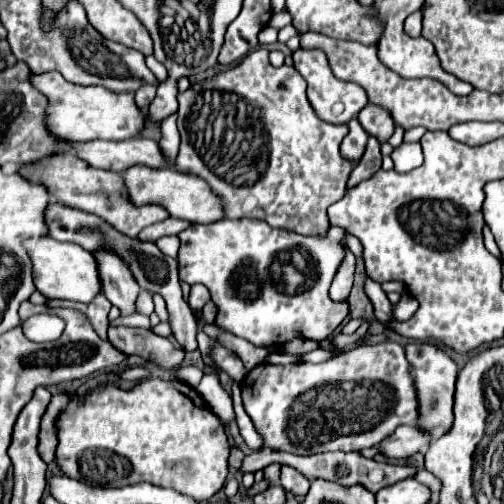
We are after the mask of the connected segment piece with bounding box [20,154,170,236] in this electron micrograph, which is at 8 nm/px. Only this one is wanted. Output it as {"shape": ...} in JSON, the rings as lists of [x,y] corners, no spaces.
{"shape":[[[62,154],[62,156],[52,156],[46,164],[34,164],[30,168],[20,170],[22,176],[34,182],[44,182],[54,200],[70,206],[70,208],[82,208],[84,212],[102,216],[108,220],[108,224],[114,224],[120,232],[126,232],[128,236],[138,236],[138,232],[154,222],[166,220],[170,214],[166,208],[158,204],[144,204],[144,206],[134,206],[130,198],[126,196],[126,184],[120,174],[108,172],[108,170],[98,170],[80,160],[78,156],[72,154]]]}

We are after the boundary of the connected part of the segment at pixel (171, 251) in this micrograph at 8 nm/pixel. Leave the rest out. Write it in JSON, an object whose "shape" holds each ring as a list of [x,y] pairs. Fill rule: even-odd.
{"shape":[[[162,236],[162,238],[156,240],[156,246],[158,246],[164,254],[176,258],[176,252],[178,252],[178,236]]]}

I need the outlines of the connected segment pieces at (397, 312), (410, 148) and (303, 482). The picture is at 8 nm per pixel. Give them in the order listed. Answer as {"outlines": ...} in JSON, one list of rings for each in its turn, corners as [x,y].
{"outlines":[[[[406,292],[406,294],[402,294],[400,302],[394,306],[394,318],[396,318],[398,322],[404,322],[404,320],[408,320],[416,310],[418,310],[418,302]]],[[[402,142],[398,148],[394,148],[392,160],[396,172],[410,172],[422,164],[422,148],[420,144]]],[[[282,466],[282,474],[280,474],[280,484],[286,492],[292,492],[294,496],[306,496],[308,492],[308,486],[310,486],[310,480],[294,470],[292,466]]]]}

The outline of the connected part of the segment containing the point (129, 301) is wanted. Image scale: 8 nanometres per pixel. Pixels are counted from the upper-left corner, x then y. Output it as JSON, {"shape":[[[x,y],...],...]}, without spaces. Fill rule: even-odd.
{"shape":[[[110,252],[94,256],[98,260],[98,270],[102,276],[104,296],[114,306],[118,306],[122,318],[136,314],[136,298],[140,294],[140,288],[134,276],[130,276],[130,270],[126,270],[126,264],[122,264],[122,260],[116,256],[110,256]]]}

